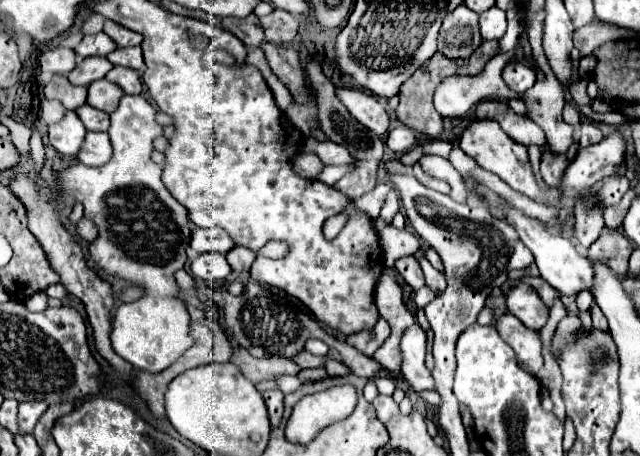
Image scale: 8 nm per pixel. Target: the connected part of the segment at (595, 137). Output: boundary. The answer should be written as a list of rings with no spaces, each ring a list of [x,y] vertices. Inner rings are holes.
[[[581,124],[579,128],[579,144],[589,146],[603,140],[603,132],[595,124]]]

